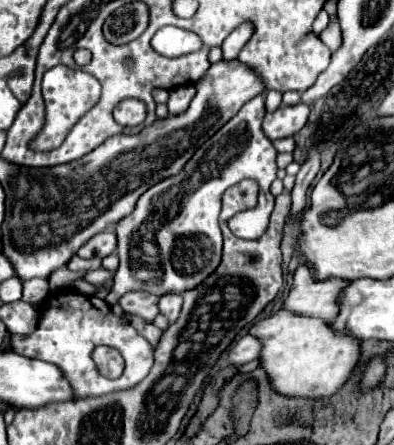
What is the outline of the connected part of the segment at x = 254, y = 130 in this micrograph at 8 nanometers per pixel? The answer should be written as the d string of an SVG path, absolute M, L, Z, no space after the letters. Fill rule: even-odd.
M258 95L250 99L238 115L234 115L218 133L214 133L208 143L204 143L192 159L184 165L184 169L178 175L172 175L154 187L150 187L136 203L136 209L130 217L122 219L116 225L118 235L118 257L120 267L114 275L112 289L104 297L108 305L116 305L118 299L124 293L130 291L144 291L152 295L168 295L168 293L184 293L192 287L198 287L206 281L222 261L222 231L220 231L220 211L222 211L222 195L228 187L240 183L242 179L254 179L260 185L260 209L264 219L270 217L274 209L274 195L270 193L270 185L276 179L276 149L272 147L272 141L262 131L262 119L266 115L264 107L264 95Z

